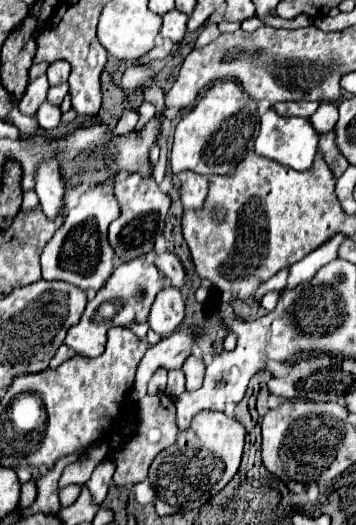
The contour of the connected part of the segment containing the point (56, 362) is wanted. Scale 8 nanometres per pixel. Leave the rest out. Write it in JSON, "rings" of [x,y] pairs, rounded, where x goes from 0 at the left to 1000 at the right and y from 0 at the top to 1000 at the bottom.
{"rings":[[[171,657],[166,665],[160,665],[160,672],[154,672],[154,680],[143,684],[143,691],[138,691],[138,699],[143,703],[160,703],[177,688],[188,688],[188,684],[199,684],[211,672],[205,672],[205,665],[194,665],[188,657]]]}

